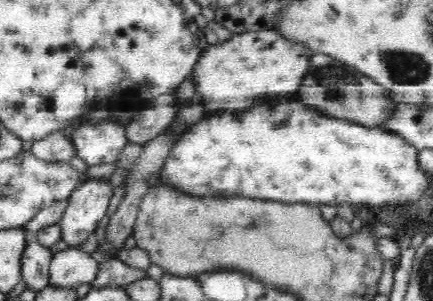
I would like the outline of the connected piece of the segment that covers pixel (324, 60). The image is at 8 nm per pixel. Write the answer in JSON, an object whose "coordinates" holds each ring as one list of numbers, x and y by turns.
{"coordinates":[[322,53,312,55,307,75,298,91,297,98,321,115,345,119,367,127,382,127,395,105,395,101,386,95,382,85,374,83,362,73,357,73,354,67]]}

